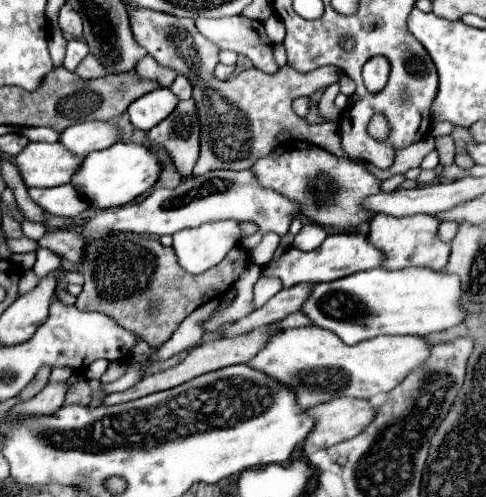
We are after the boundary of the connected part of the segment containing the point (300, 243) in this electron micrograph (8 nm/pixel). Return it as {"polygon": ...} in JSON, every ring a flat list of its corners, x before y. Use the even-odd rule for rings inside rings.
{"polygon":[[306,222,302,226,302,230,298,232,298,236,294,238,292,246,302,250,302,252,308,252,308,250,314,250,318,248,324,240,326,240,326,230,320,226,320,224,312,224,312,222]]}

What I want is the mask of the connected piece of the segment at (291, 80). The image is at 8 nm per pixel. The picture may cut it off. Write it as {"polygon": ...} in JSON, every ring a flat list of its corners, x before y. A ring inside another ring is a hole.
{"polygon":[[138,8,130,14,130,24,136,42,146,48,146,52,162,66,186,76,192,84,192,98,200,116,200,156,194,166,194,174,206,174,212,170,246,170,260,158,276,148,276,134,288,130,294,138,322,146,334,156,344,156,340,152,338,124,322,122,308,124,304,118,296,116,292,110,292,100,300,96,310,96,316,90,338,82,340,70,336,66,322,66,310,74,300,74,288,66,280,68,276,74,266,74,256,68,244,70,236,78,218,80,214,76,214,66,218,64,218,48,206,40,194,26,192,18,178,18,156,10]]}

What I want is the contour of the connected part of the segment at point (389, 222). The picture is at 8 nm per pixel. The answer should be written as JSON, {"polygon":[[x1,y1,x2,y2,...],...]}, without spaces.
{"polygon":[[378,214,370,222,368,242,384,254,380,268,402,270,402,268,412,268,412,266,426,266,430,270,442,272,448,262,450,246,436,238,438,226,440,226,440,222,428,214,414,214,414,216,400,216,400,218,388,216,388,214]]}

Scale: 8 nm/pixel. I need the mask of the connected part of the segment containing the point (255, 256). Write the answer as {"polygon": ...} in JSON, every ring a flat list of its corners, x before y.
{"polygon":[[266,232,264,238,262,238,262,242,254,250,250,250,252,262,258,264,258,266,268,264,268,260,272,260,272,256,274,256,274,252,276,252,278,246,280,246,280,236,276,236,274,232]]}

